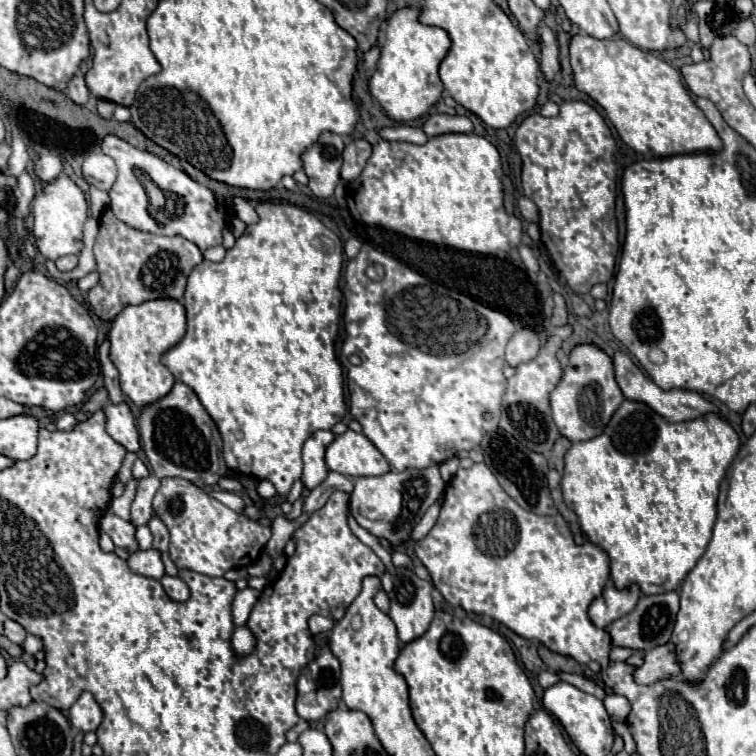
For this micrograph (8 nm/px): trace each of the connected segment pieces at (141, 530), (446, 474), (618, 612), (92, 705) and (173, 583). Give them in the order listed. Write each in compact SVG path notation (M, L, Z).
M147 525L137 527L137 543L139 543L139 549L151 549L151 541L153 541L153 537L151 537L149 527Z
M451 457L449 461L443 461L443 463L439 465L439 469L441 469L441 477L443 477L445 481L449 481L449 479L455 475L457 467L459 467L459 459L457 459L457 457Z
M635 583L627 589L617 589L615 585L607 585L601 597L597 597L589 605L589 617L597 627L605 629L607 625L611 625L609 621L615 621L627 615L635 607L639 595L641 595L641 589Z
M85 691L69 709L69 721L75 729L81 729L83 733L95 731L103 721L103 709L97 705L95 697Z
M163 575L159 581L161 581L163 589L167 591L167 595L169 595L173 601L187 601L187 599L189 599L189 587L187 587L179 577Z

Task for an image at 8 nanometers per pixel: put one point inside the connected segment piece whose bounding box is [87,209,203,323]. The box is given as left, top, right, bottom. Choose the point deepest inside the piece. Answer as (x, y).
(134, 267)

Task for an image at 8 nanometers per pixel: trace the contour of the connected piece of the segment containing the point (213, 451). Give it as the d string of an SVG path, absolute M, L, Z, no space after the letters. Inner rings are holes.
M175 381L173 389L165 397L141 409L139 435L141 447L149 459L155 477L181 477L193 481L195 485L207 487L215 487L219 483L219 429L193 393L193 389L185 383Z

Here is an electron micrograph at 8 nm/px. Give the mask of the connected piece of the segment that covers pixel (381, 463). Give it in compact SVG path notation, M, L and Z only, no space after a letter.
M351 429L333 439L325 451L325 463L331 471L347 477L383 475L391 469L379 449L363 433Z

